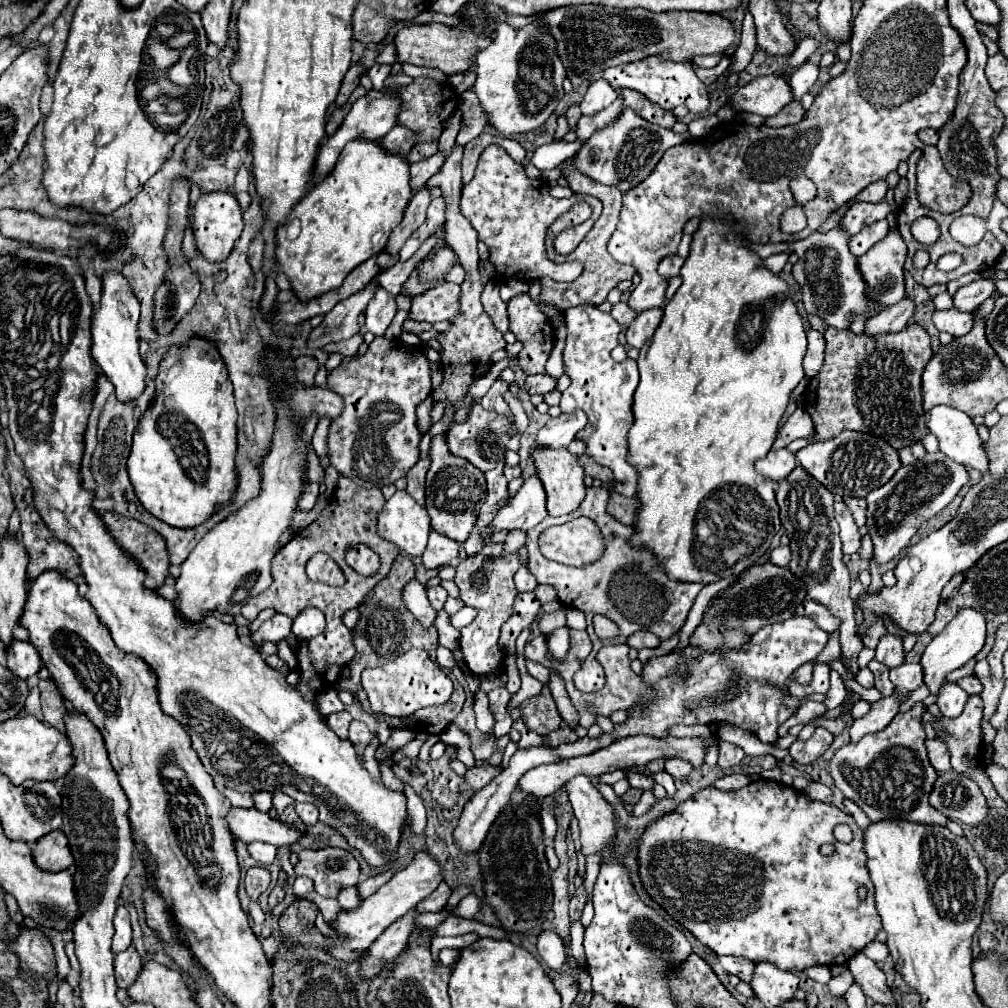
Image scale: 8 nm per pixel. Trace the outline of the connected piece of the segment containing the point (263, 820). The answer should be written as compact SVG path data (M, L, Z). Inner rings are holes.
M231 808L231 812L225 816L233 840L241 840L245 844L249 842L267 842L273 846L293 846L301 840L301 836L295 836L287 824L273 820L265 812L259 812L255 808Z

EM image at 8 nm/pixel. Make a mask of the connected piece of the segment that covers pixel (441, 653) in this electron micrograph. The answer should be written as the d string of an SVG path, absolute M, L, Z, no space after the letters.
M437 646L437 658L435 658L435 662L437 662L441 668L449 668L449 670L457 666L455 660L453 660L453 656L451 656L451 650L445 648L445 646Z

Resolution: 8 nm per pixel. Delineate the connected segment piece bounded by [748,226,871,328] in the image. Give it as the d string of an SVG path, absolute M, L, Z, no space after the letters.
M837 226L829 230L827 234L813 232L809 238L799 240L799 242L766 245L751 243L748 247L761 259L778 253L778 249L795 252L799 260L793 266L793 276L797 284L801 286L805 310L809 314L817 314L833 328L849 328L851 316L855 312L871 308L871 302L865 296L863 278L859 276L859 270L855 268L855 256L851 256L847 244L849 244L849 236Z

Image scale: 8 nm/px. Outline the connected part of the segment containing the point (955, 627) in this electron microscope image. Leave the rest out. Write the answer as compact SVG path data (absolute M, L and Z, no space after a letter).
M961 608L957 616L939 632L929 646L925 648L921 656L921 666L925 670L925 686L931 690L931 694L937 696L943 678L953 672L955 668L961 668L965 662L969 662L985 644L985 616L973 608Z

